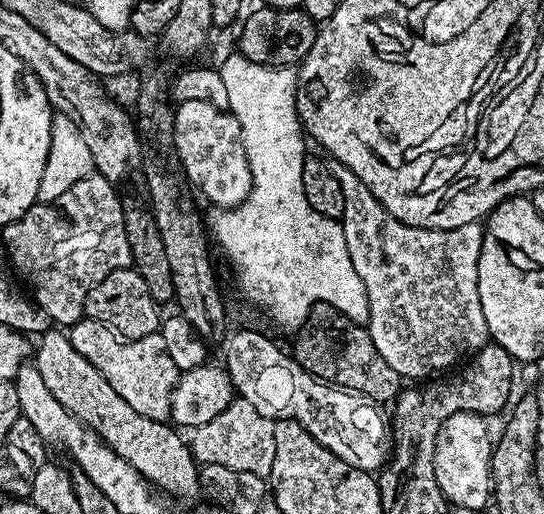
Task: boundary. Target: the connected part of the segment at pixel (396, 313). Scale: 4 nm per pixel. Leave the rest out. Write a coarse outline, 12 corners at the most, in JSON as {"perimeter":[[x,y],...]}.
{"perimeter":[[347,166],[371,342],[421,382],[490,343],[480,223],[407,226]]}

